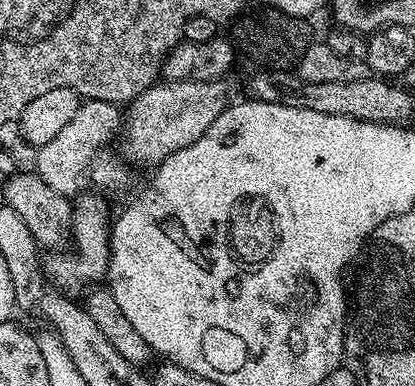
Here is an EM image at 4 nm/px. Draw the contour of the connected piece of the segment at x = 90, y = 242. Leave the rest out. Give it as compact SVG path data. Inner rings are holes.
M86 195L77 197L70 217L72 240L78 243L78 256L74 252L58 250L47 255L44 260L44 275L47 281L66 294L74 294L77 288L85 289L87 286L94 286L105 281L110 270L112 212L110 216L105 202L100 197Z

